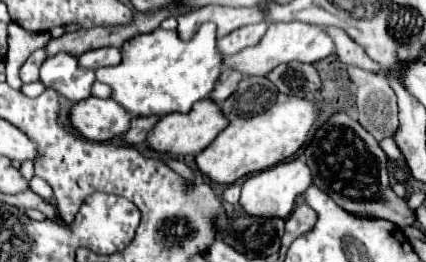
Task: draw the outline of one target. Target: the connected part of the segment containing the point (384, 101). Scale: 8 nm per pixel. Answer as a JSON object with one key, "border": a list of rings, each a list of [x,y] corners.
{"border":[[[347,67],[347,73],[355,85],[359,123],[377,141],[381,141],[387,135],[393,137],[399,125],[397,97],[395,91],[389,87],[387,79],[357,67]]]}

